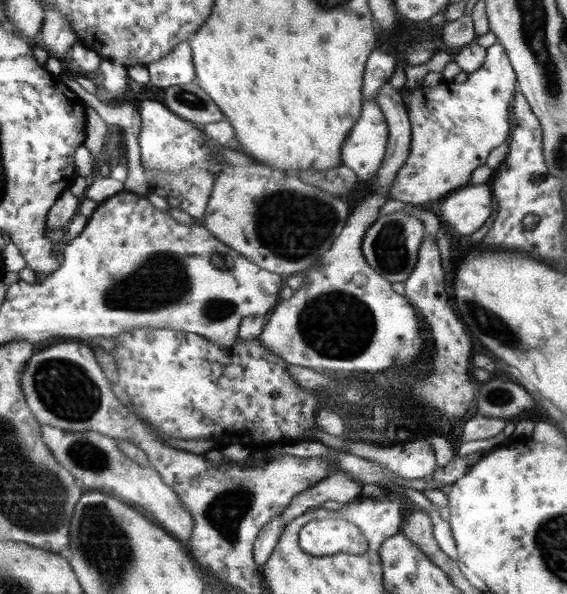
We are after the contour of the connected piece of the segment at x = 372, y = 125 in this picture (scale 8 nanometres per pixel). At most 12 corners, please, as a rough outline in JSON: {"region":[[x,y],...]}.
{"region":[[377,96],[341,146],[342,165],[367,183],[381,167],[388,127]]}

